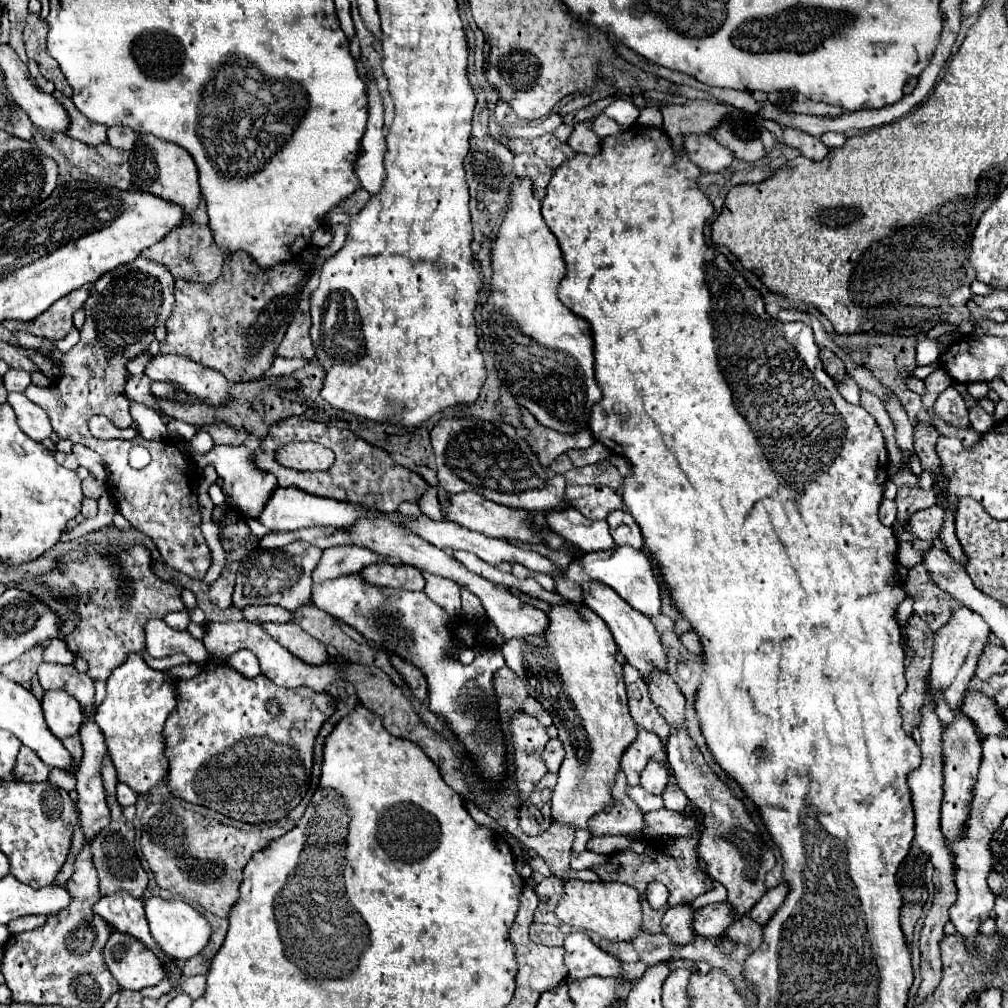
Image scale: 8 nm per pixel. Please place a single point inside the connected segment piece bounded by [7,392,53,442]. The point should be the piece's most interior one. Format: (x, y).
(31, 418)

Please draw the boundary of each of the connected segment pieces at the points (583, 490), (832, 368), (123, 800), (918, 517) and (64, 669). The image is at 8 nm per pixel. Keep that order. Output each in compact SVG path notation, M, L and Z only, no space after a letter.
M567 486L565 490L571 506L591 520L605 520L613 510L625 510L619 494L607 486Z
M833 358L825 370L831 374L831 378L833 378L835 382L839 382L839 380L843 378L843 374L845 374L845 366L843 366L843 362L841 362L839 358Z
M119 782L116 787L116 796L119 804L125 808L125 806L131 806L131 804L135 804L135 800L137 800L137 794L131 790L131 788L127 788L123 782Z
M931 506L931 508L925 508L925 510L919 510L915 512L907 524L911 528L911 534L919 540L927 540L927 542L933 542L939 538L939 530L943 526L943 508L941 506Z
M43 662L37 670L39 682L43 686L43 690L67 690L71 696L75 696L83 710L85 716L89 716L89 710L93 706L93 694L95 694L95 686L93 680L89 678L89 674L79 672L73 664L51 664L51 662Z

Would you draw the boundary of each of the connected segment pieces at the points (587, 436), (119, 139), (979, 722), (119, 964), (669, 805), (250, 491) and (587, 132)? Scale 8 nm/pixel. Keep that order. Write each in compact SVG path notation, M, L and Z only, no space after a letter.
M521 408L521 422L529 430L529 436L525 440L531 444L533 452L545 468L549 468L555 462L555 458L569 448L589 448L595 444L595 438L589 430L575 432L575 436L551 432L551 428L543 428L535 420L535 416L531 416L531 412L525 412L525 408Z
M111 126L107 130L107 136L109 136L109 144L111 146L123 148L123 150L131 150L133 142L137 138L137 134L131 128L123 128L123 126Z
M967 692L961 710L975 722L975 730L981 738L1007 732L1001 708L997 708L983 692Z
M113 930L103 954L111 974L125 990L141 990L167 978L163 962L133 936Z
M669 782L665 792L661 794L663 800L665 800L665 808L667 810L675 810L675 812L683 812L685 806L687 806L687 796L683 794L683 790L675 784L675 782Z
M185 442L183 448L187 450L187 454L195 460L195 464L199 468L205 468L207 464L213 464L217 474L225 480L225 494L231 502L231 506L235 506L241 514L251 516L251 518L259 518L259 512L263 510L263 504L267 504L267 500L271 498L271 492L275 492L277 488L277 480L275 476L271 476L269 472L259 472L255 468L255 464L251 462L251 450L247 446L213 446L213 450L205 456L199 456L191 450L191 446Z
M581 122L581 124L575 124L575 132L573 136L569 138L569 146L575 150L575 152L583 152L583 154L591 154L595 156L595 152L599 152L601 148L601 138L591 134L591 126Z

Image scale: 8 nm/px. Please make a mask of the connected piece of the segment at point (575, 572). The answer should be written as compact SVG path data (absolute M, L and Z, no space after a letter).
M615 546L609 548L607 552L587 552L583 558L573 560L569 568L565 570L565 578L571 578L573 582L581 584L585 580L599 580L611 586L629 606L635 610L643 612L645 616L653 618L661 612L661 596L659 596L659 582L653 574L651 562L647 558L647 552L641 548L631 548L631 546Z

